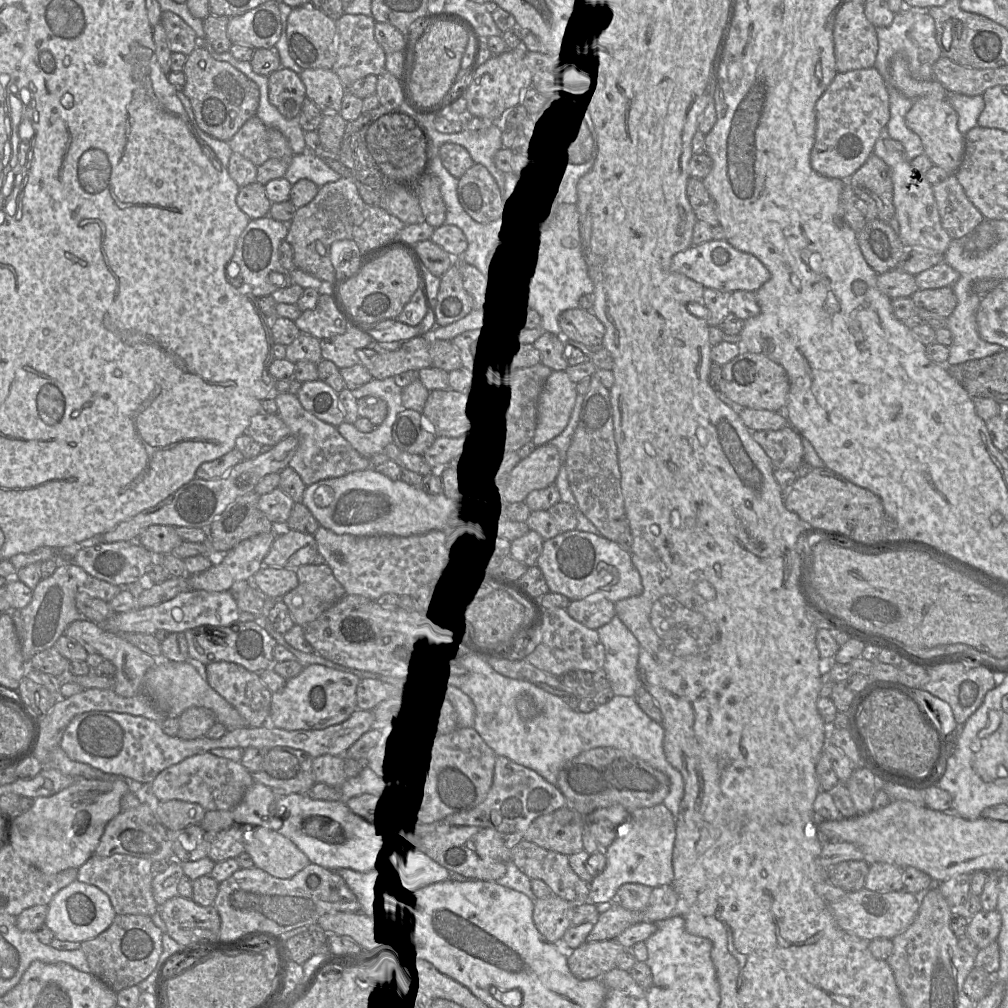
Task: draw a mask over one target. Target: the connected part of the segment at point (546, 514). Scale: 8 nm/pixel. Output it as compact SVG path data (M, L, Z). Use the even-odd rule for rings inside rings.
M561 500L547 510L531 511L526 523L529 530L537 532L544 540L577 527L574 509Z

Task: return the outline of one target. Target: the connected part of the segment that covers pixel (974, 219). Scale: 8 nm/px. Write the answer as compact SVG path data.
M954 174L932 186L942 228L949 237L966 239L984 220Z

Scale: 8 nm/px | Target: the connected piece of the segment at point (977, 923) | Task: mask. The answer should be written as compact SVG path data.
M981 910L969 919L967 936L976 943L980 950L997 941L1001 925L1001 914L997 910Z

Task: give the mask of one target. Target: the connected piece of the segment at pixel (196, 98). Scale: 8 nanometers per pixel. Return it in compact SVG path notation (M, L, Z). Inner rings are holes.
M205 45L187 56L183 72L183 93L191 102L198 127L213 138L228 142L251 117L257 114L260 92L257 84L226 61L216 60Z

